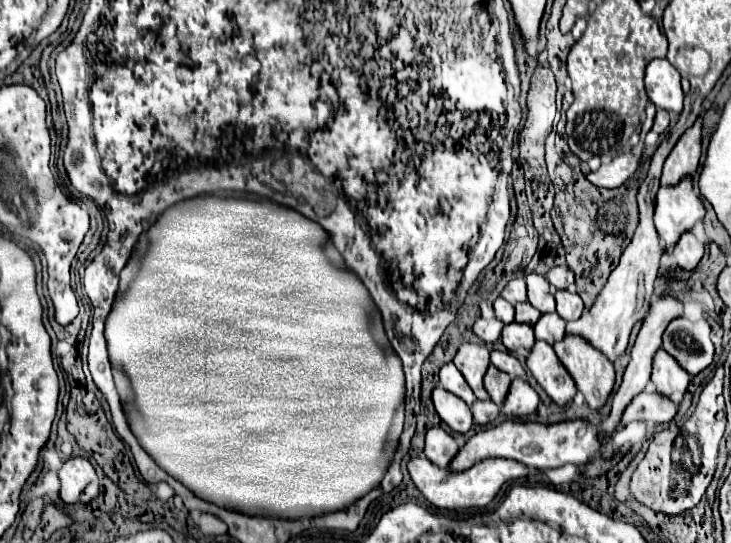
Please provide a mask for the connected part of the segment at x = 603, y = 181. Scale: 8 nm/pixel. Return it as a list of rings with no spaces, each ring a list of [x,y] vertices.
[[[624,153],[612,159],[608,165],[602,165],[598,171],[588,173],[588,181],[594,183],[596,187],[606,187],[606,189],[616,189],[624,181],[628,181],[640,165],[640,157],[634,153]]]

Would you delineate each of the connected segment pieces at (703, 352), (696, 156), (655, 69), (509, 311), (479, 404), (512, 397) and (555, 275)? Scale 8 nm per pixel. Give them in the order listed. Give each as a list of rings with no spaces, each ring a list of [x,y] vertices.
[[[676,317],[668,323],[662,349],[670,353],[678,365],[690,375],[704,371],[714,359],[714,345],[710,341],[708,321],[690,321],[686,317]]]
[[[698,117],[696,125],[692,125],[692,129],[688,129],[688,133],[684,133],[684,137],[674,145],[660,177],[662,187],[676,185],[682,177],[692,175],[698,169],[702,155],[702,127],[702,117]]]
[[[654,59],[646,67],[646,93],[656,107],[670,113],[682,111],[682,87],[680,73],[668,63],[668,59]]]
[[[498,297],[494,301],[494,311],[496,311],[496,317],[502,323],[512,323],[514,321],[514,307],[508,301],[504,301],[504,297]]]
[[[474,401],[472,405],[472,415],[474,415],[474,423],[478,425],[488,425],[498,417],[500,409],[496,407],[494,401]]]
[[[518,377],[518,379],[512,379],[508,397],[504,401],[504,413],[510,417],[524,417],[534,413],[538,403],[540,403],[540,397],[532,389],[532,385]]]
[[[552,267],[546,273],[546,279],[554,289],[568,289],[574,291],[574,273],[568,267]]]

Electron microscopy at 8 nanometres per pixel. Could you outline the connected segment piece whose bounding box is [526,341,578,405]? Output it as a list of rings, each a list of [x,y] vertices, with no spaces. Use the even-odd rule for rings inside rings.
[[[536,341],[526,365],[554,403],[566,405],[576,395],[578,389],[572,381],[572,375],[568,373],[568,369],[564,369],[560,359],[556,357],[556,351],[546,341]]]

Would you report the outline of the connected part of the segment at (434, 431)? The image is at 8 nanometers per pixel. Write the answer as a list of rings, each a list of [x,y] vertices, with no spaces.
[[[432,427],[426,431],[426,457],[438,467],[450,467],[450,461],[458,453],[456,439],[442,427]]]

